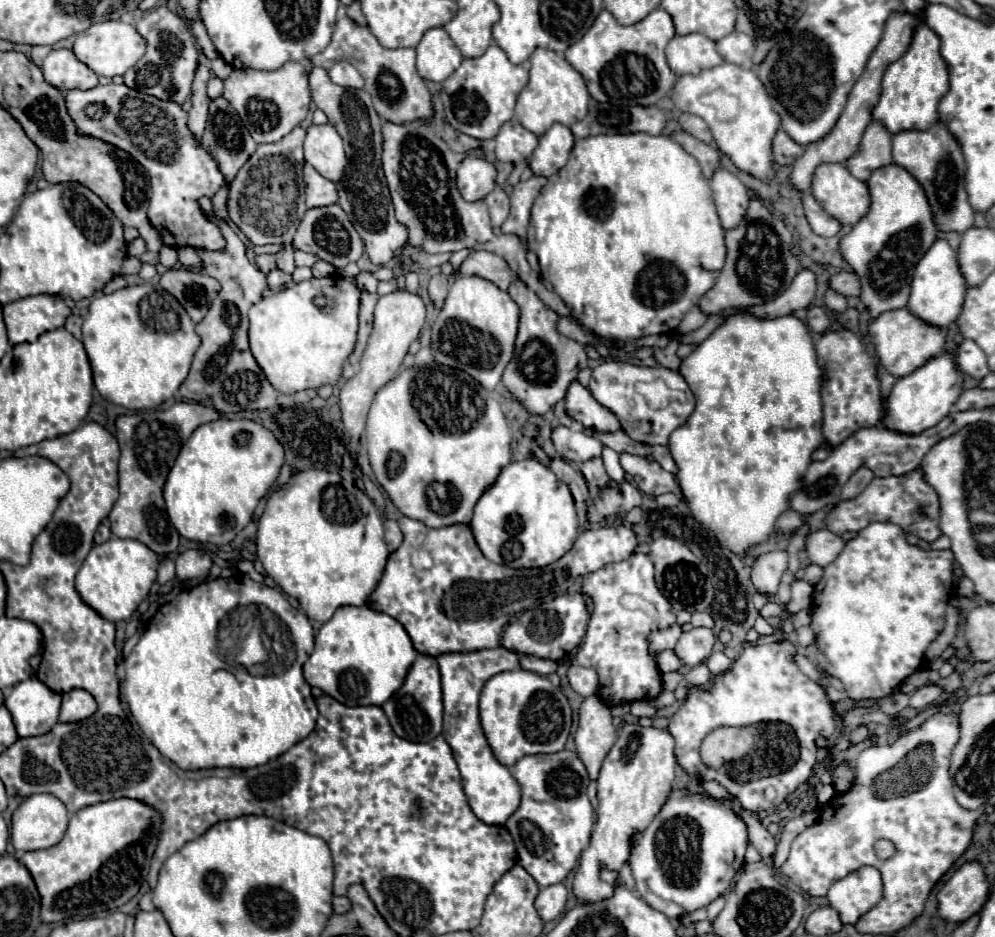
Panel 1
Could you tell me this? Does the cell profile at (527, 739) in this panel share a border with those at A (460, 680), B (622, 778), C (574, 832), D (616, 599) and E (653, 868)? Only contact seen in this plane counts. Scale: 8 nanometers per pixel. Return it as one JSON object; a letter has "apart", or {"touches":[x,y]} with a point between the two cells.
{"A":{"touches":[480,720]},"B":"apart","C":{"touches":[537,754]},"D":"apart","E":"apart"}

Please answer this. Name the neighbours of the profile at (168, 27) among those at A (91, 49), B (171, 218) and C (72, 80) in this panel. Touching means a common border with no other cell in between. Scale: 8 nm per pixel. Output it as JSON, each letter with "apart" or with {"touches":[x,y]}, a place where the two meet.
{"A":{"touches":[144,48]},"B":{"touches":[153,95]},"C":"apart"}

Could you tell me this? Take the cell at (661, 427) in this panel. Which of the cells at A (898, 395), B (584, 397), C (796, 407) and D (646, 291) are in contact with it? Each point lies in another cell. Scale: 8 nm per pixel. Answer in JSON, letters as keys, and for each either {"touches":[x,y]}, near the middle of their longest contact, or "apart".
{"A":"apart","B":{"touches":[605,407]},"C":{"touches":[694,404]},"D":"apart"}

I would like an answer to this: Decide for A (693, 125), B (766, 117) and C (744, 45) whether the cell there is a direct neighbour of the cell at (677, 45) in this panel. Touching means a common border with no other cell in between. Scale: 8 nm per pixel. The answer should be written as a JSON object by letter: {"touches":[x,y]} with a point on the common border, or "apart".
{"A":"apart","B":{"touches":[702,70]},"C":{"touches":[718,52]}}

